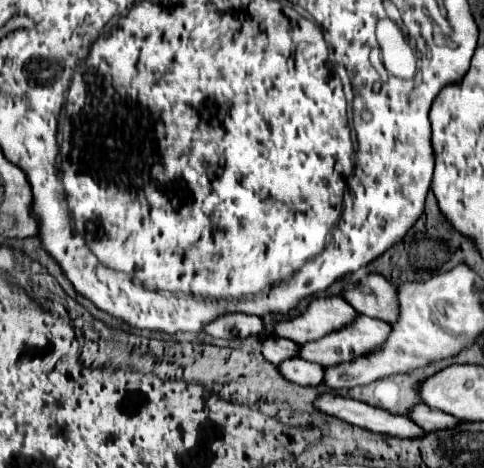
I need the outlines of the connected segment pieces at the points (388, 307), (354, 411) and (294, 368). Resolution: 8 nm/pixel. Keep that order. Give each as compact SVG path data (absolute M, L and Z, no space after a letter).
M369 274L361 278L361 282L353 288L345 288L343 298L361 314L371 318L385 320L389 324L397 322L399 318L399 302L397 302L397 288L381 278L379 274Z
M323 394L317 400L317 408L323 410L325 414L333 414L349 424L355 424L355 426L361 426L361 428L367 428L367 430L379 432L379 434L389 434L389 436L397 436L397 438L411 438L411 440L415 440L415 438L421 440L427 434L409 416L389 414L381 408L373 408L365 402L351 400L351 398Z
M303 358L285 360L277 368L285 378L289 378L295 384L301 384L301 386L321 386L323 384L323 376L325 376L323 366L305 362Z

